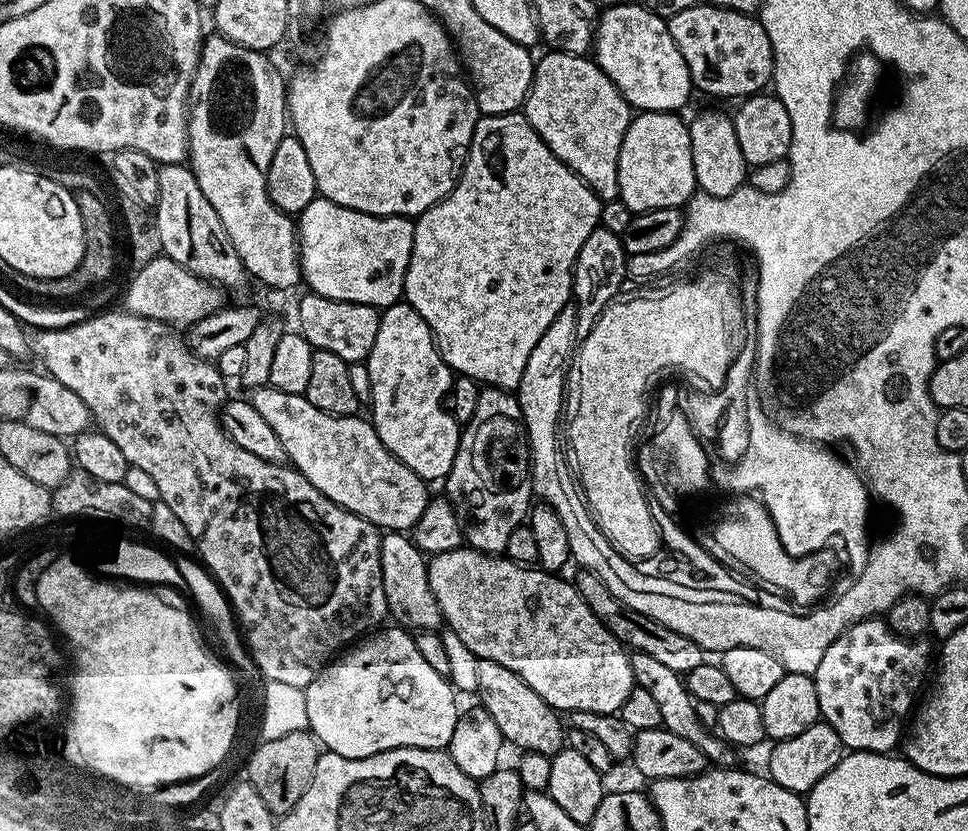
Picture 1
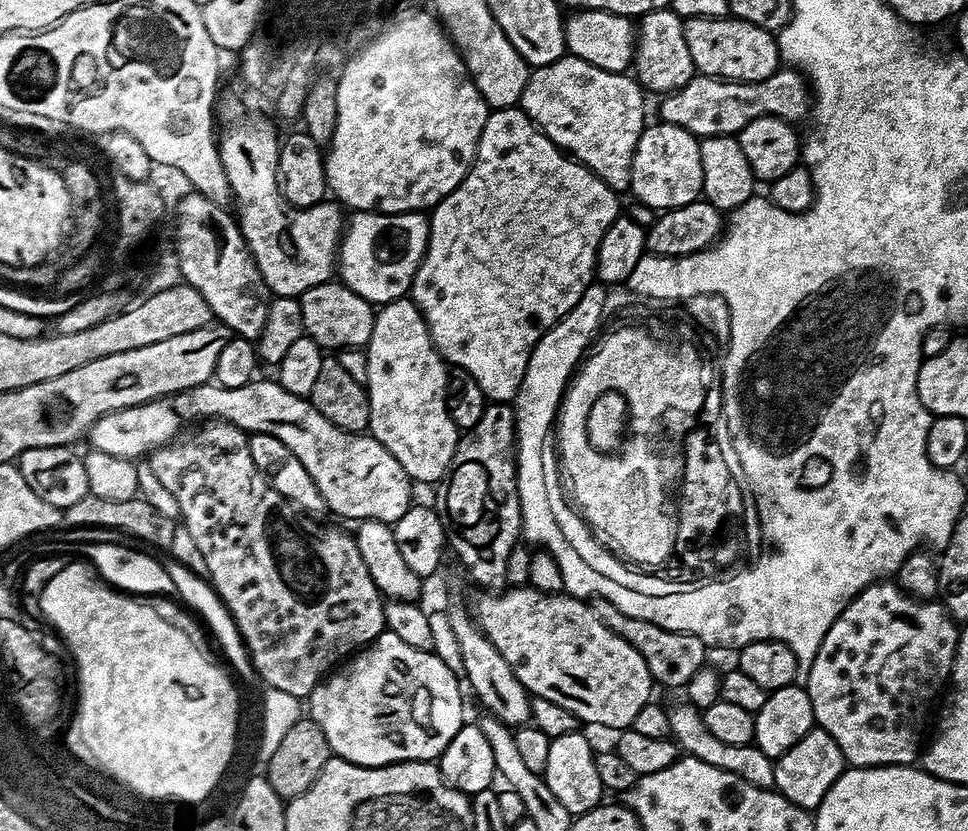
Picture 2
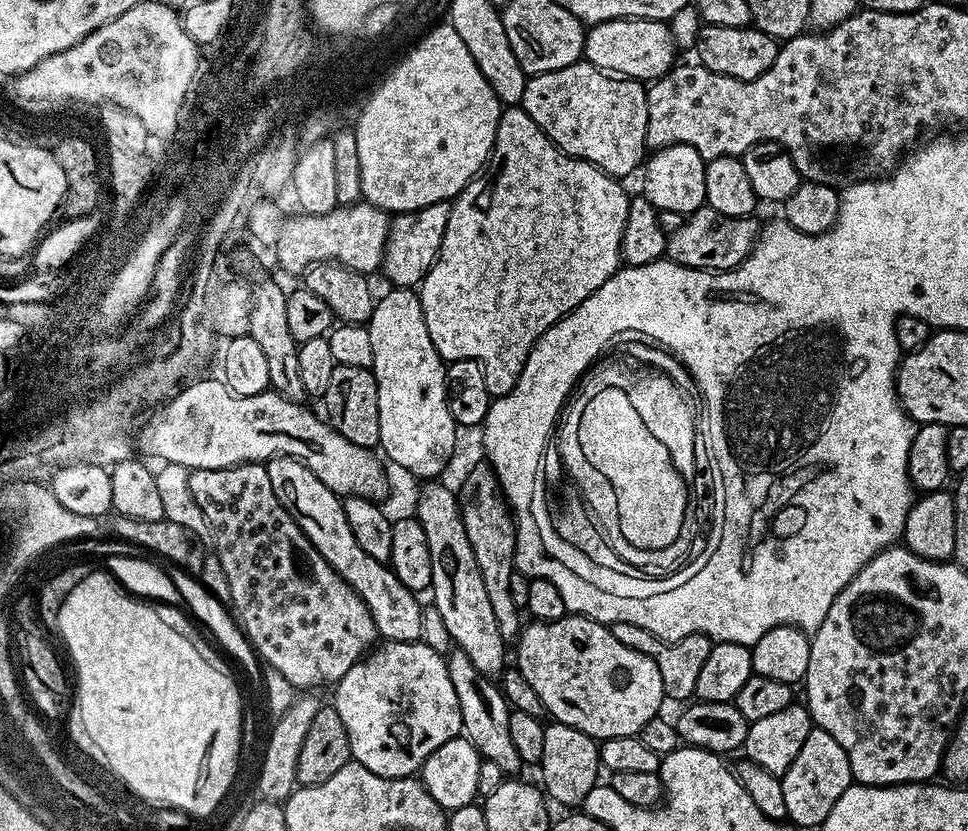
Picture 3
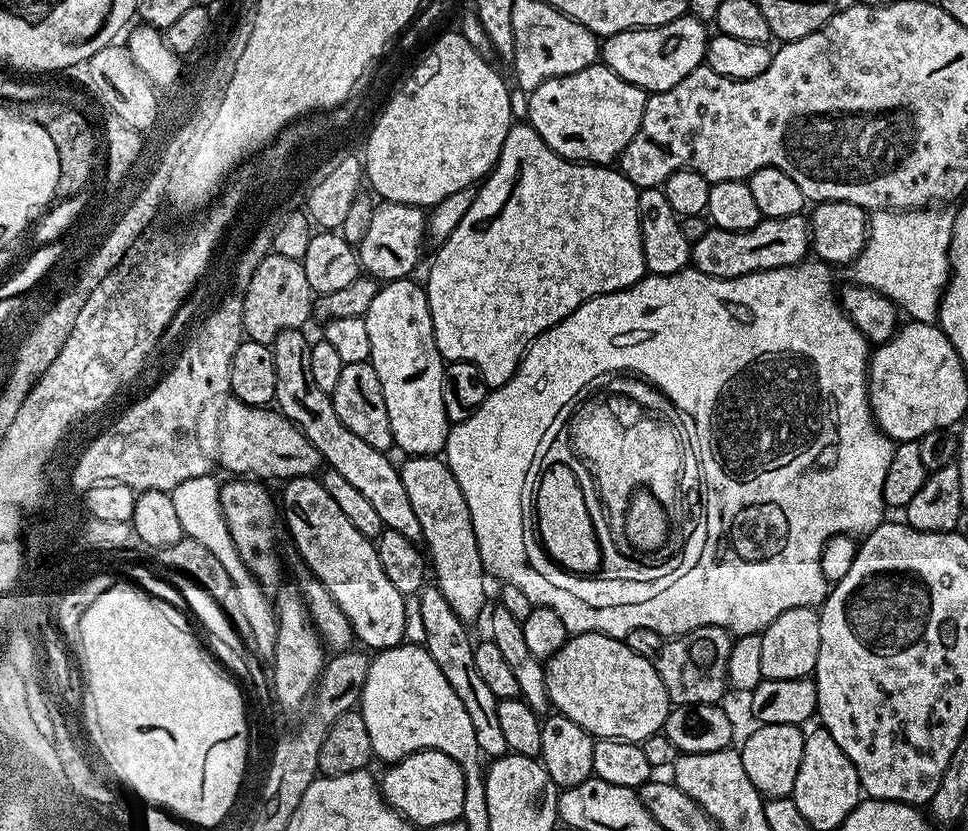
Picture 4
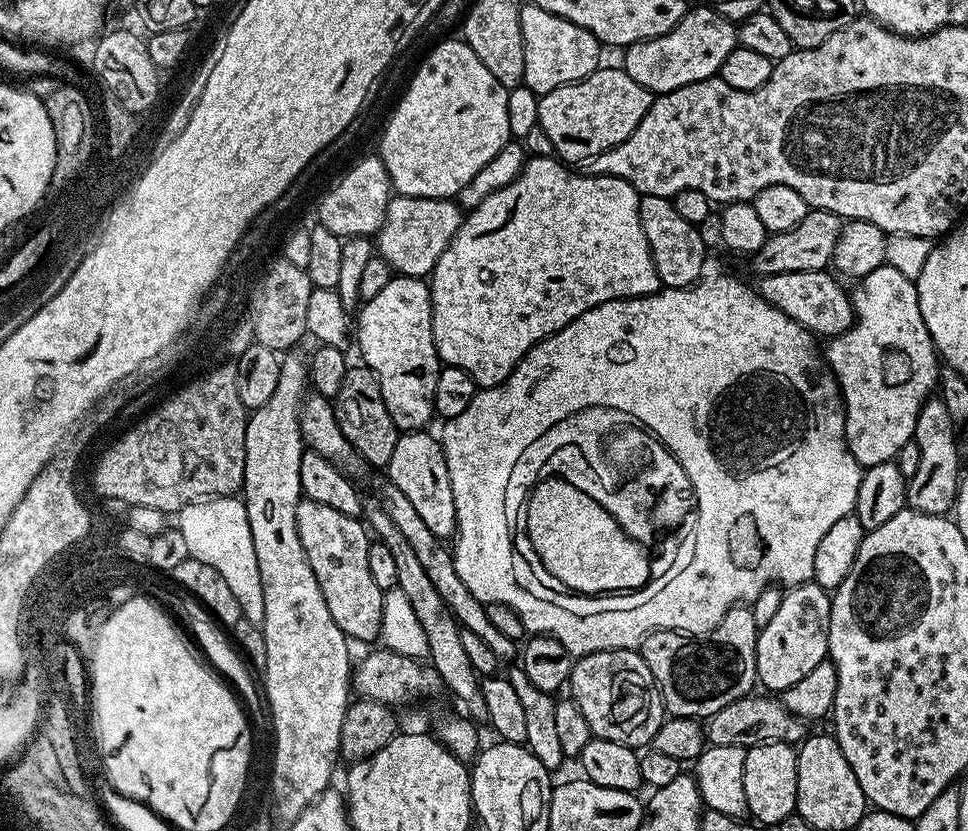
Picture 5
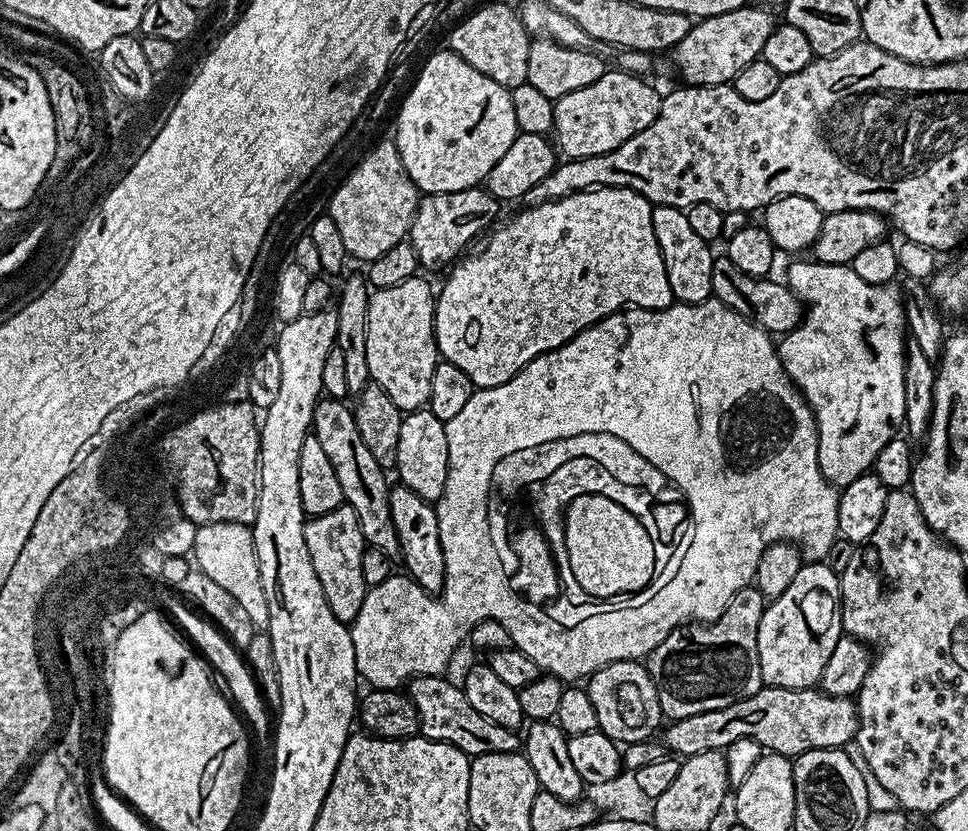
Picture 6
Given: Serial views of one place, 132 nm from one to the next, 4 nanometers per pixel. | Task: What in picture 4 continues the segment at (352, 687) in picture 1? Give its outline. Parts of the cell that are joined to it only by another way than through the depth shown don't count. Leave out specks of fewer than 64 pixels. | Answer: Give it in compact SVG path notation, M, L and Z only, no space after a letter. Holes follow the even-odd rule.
M405 642L399 644L397 648L377 651L369 662L369 674L366 675L366 682L362 688L358 711L362 722L366 722L366 730L370 733L372 755L377 761L395 762L415 752L433 748L458 762L465 785L483 785L486 772L482 764L480 768L482 753L478 746L478 737L474 734L474 722L470 722L470 714L466 714L462 698L454 694L454 686L446 682L446 674L438 670L438 662L430 658L427 648Z

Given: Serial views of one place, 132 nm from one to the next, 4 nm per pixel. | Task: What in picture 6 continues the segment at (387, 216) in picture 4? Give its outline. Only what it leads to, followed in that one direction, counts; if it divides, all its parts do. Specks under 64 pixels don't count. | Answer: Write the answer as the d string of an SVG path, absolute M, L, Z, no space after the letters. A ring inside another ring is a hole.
M484 186L421 195L412 219L412 229L407 234L407 239L420 259L420 268L447 269L483 228L491 229L497 223L496 215L499 214L500 208L501 201L494 199Z

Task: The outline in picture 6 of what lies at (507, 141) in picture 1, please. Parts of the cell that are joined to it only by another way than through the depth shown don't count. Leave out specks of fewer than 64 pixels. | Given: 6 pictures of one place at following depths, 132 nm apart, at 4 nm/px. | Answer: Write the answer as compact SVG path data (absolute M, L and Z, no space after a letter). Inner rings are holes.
M588 188L585 192L575 192L533 208L525 207L524 212L518 213L513 220L506 221L504 225L501 223L491 233L493 236L489 238L488 245L481 252L474 253L473 256L465 255L447 273L447 275L449 274L448 281L435 293L437 353L447 363L458 366L458 370L462 370L462 374L466 374L466 378L470 378L470 382L476 388L502 386L502 382L510 382L510 378L514 378L518 374L518 370L522 370L522 366L526 366L534 358L538 358L558 346L570 342L579 332L586 330L592 324L597 324L598 321L610 314L629 306L634 308L670 307L674 301L670 290L670 278L666 278L666 262L662 258L658 238L654 238L653 207L652 203L642 194L629 188Z

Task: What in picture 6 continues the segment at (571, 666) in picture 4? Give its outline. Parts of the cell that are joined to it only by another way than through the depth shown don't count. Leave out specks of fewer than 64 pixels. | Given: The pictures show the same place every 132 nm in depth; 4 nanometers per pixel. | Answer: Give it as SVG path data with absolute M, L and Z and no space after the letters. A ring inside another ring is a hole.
M619 660L602 666L587 677L586 687L590 702L598 714L598 729L611 739L627 746L647 740L653 735L656 727L661 727L662 713L658 702L658 690L643 663L635 660Z

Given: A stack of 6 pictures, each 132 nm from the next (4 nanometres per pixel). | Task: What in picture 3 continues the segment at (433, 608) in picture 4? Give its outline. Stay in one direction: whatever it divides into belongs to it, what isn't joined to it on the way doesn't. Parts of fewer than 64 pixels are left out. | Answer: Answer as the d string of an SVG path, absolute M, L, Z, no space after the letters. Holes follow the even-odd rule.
M449 651L446 659L450 682L454 682L454 690L458 694L463 735L480 751L487 763L489 760L494 767L501 768L504 774L519 773L516 771L522 768L522 761L510 738L510 709L499 687L489 677L483 676L478 666L474 666L474 662L470 662L464 652Z

